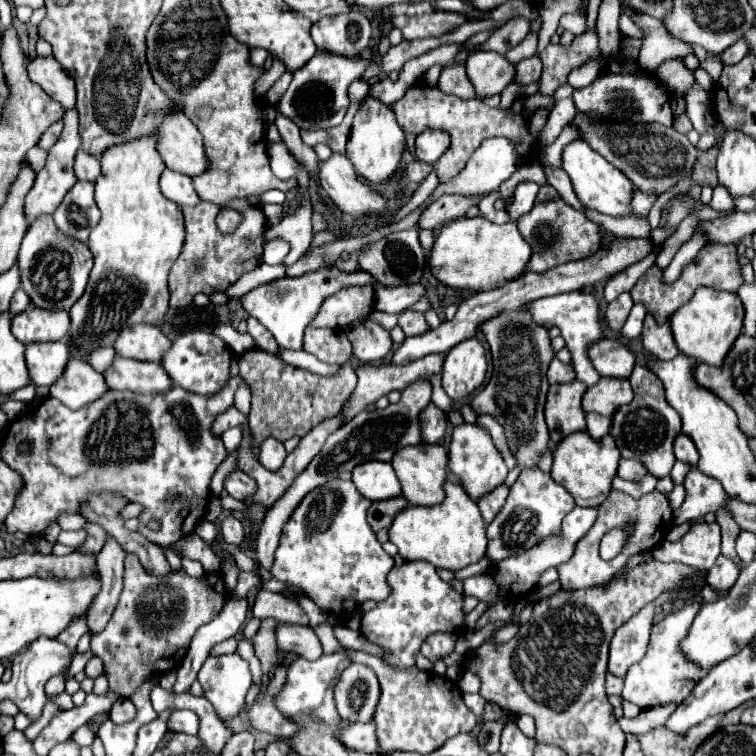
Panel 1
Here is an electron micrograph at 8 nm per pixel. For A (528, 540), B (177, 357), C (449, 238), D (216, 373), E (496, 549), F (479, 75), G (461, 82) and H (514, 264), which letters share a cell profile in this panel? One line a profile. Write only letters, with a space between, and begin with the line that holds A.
A E
B D
C H
F
G

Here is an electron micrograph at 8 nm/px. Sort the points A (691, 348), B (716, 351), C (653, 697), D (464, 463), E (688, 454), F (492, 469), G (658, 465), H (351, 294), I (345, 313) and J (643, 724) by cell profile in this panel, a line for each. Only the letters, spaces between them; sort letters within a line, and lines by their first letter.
A B
C
D F
E
G
H I
J

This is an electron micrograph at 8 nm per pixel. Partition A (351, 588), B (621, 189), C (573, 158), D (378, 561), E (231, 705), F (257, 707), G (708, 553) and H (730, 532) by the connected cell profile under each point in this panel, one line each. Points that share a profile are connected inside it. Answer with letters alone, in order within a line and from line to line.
A D
B C
E
F
G
H

